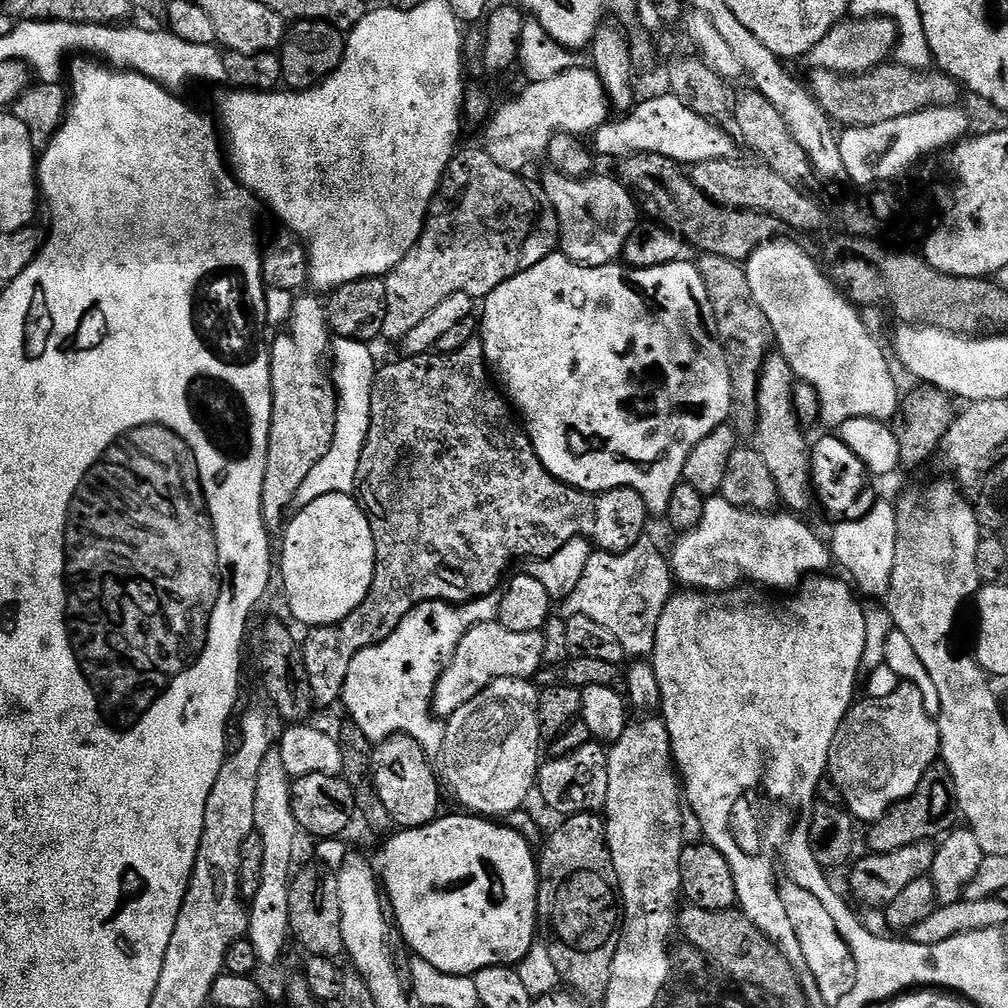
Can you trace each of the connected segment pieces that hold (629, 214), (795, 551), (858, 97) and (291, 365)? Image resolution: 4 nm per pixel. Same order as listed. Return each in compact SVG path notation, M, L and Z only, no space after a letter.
M548 170L544 176L544 196L552 203L560 223L559 251L570 257L573 264L597 268L621 259L626 238L630 238L638 223L638 204L619 179L593 174L575 180Z
M719 494L705 499L701 521L677 535L671 548L675 583L698 592L759 586L764 590L777 588L777 593L784 594L799 588L805 578L827 573L834 564L829 545L825 541L823 544L815 530L800 520L799 515L784 510L752 512L730 506Z
M897 62L879 64L877 68L871 68L857 76L839 76L837 72L821 68L815 69L811 75L812 97L819 102L833 124L843 126L845 129L878 126L878 122L890 122L890 118L902 118L906 114L914 114L927 108L951 108L961 103L962 87L959 81L939 70L911 68Z
M300 294L292 304L292 317L288 329L270 344L272 353L272 425L270 442L266 454L266 478L262 478L262 518L269 533L276 534L285 527L286 517L296 503L298 489L306 482L310 470L326 458L326 450L334 442L336 429L336 385L332 382L330 371L330 329L325 305L312 296Z

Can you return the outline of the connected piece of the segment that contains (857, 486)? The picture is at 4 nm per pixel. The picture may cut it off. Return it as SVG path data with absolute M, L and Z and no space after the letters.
M828 434L820 441L811 445L812 450L812 491L817 505L821 504L830 515L833 521L857 520L866 514L876 505L878 493L872 483L874 477L868 471L867 466L842 442L839 435Z

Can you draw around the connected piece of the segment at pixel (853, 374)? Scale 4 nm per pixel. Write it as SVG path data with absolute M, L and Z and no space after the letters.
M777 238L772 241L770 244L759 244L757 248L755 248L754 251L749 254L746 263L744 264L744 273L746 274L746 278L750 282L750 294L754 294L754 302L758 302L758 306L762 306L762 314L766 314L766 318L770 322L770 326L772 327L772 335L774 337L774 344L775 347L781 352L781 354L784 355L786 358L786 362L790 362L790 366L794 370L794 374L796 375L797 381L809 384L810 386L814 386L814 390L818 390L818 398L820 399L820 419L823 421L823 423L826 425L829 424L829 429L836 430L839 429L840 425L845 424L846 422L850 422L854 418L870 418L871 420L883 420L885 422L891 421L892 417L895 416L896 411L900 409L900 402L902 399L902 392L901 389L896 389L896 380L894 377L892 377L892 368L890 365L888 365L888 360L886 357L884 357L884 352L882 349L880 349L880 344L878 341L875 340L874 337L871 336L870 333L868 333L868 328L866 325L864 325L864 320L862 317L859 316L857 305L853 304L851 300L848 299L847 296L844 295L843 292L840 291L839 288L836 287L836 285L832 282L831 279L826 275L825 269L821 267L819 263L816 264L814 261L811 260L810 257L807 256L806 253L803 252L802 249L799 248L796 244L787 244L786 241L784 241L784 238Z

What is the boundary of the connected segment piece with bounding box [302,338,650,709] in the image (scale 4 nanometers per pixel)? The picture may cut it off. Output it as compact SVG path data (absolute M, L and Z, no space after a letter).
M479 338L466 342L466 346L462 346L462 350L457 352L404 356L399 359L393 364L386 365L385 368L383 365L377 371L372 383L370 430L366 446L362 446L362 458L358 462L358 474L356 475L358 500L368 514L370 530L374 534L374 546L376 547L376 569L372 585L366 598L349 616L342 618L337 624L321 624L313 627L309 631L312 633L306 638L303 637L302 640L304 665L306 674L310 678L312 703L317 709L328 708L335 700L337 703L343 697L346 670L350 670L350 662L354 658L354 654L366 650L372 644L390 638L390 634L394 634L398 622L402 622L402 618L406 618L406 614L410 614L410 610L414 610L417 604L427 600L441 600L447 604L467 604L470 600L493 595L492 591L488 589L488 584L492 584L496 589L501 587L502 581L505 579L504 571L507 570L511 560L520 559L524 560L523 562L545 560L547 556L553 556L558 550L562 550L562 546L566 546L566 542L570 542L575 536L581 536L583 540L588 541L602 552L626 552L645 537L645 528L650 521L646 502L642 502L642 494L638 494L633 488L615 488L609 492L583 492L560 480L555 480L548 473L542 466L534 446L528 441L527 431L518 423L513 409L509 407L505 397L498 391L497 385L490 379L488 361L484 358L484 343Z

